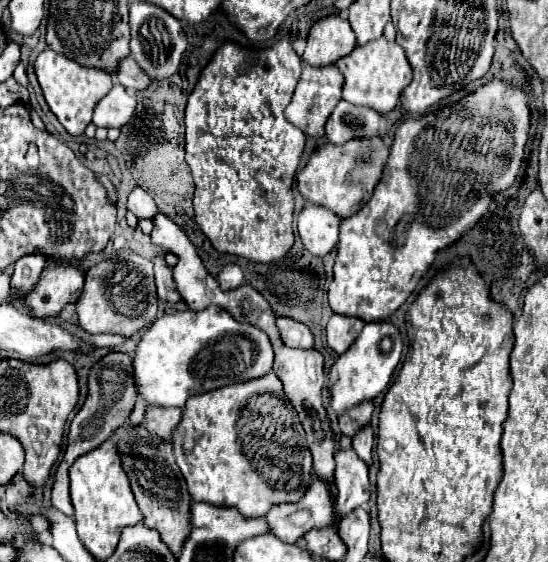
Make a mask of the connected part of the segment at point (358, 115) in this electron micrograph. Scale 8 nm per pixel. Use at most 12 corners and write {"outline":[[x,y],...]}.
{"outline":[[341,100],[325,124],[333,144],[379,134],[381,114]]}

